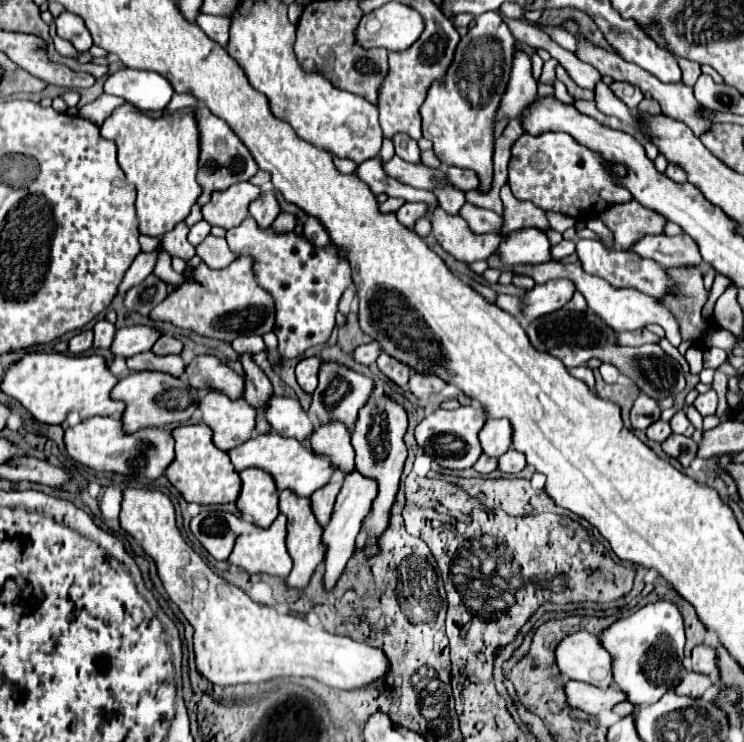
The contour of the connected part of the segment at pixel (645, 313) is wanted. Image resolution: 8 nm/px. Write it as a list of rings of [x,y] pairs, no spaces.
[[[495,254],[489,256],[489,266],[491,268],[499,268],[499,270],[513,270],[515,274],[529,274],[533,276],[533,280],[537,284],[545,284],[553,278],[567,278],[575,284],[575,288],[585,296],[589,308],[593,312],[597,312],[611,328],[615,328],[617,332],[621,330],[641,330],[645,328],[647,324],[659,324],[663,330],[665,330],[665,338],[673,344],[673,346],[679,346],[681,344],[681,334],[679,334],[679,326],[673,318],[673,314],[661,306],[661,302],[657,302],[655,298],[639,292],[639,290],[631,290],[631,288],[613,288],[609,286],[603,278],[597,278],[597,276],[591,276],[583,270],[583,266],[579,262],[573,262],[573,264],[561,264],[561,262],[545,262],[545,264],[517,264],[517,266],[505,266],[499,262],[499,258]]]

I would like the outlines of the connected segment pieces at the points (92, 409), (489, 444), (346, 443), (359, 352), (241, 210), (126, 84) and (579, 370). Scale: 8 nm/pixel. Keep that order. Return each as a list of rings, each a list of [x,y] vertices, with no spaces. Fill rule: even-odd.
[[[25,354],[19,362],[11,364],[1,380],[1,392],[15,398],[37,422],[61,424],[69,412],[77,412],[81,418],[123,414],[123,402],[109,398],[117,378],[105,366],[105,360],[97,354],[73,356],[73,354]]]
[[[507,418],[487,420],[483,430],[479,432],[479,442],[487,456],[497,458],[499,454],[507,452],[511,446],[511,424],[507,422]]]
[[[341,422],[319,426],[311,434],[311,448],[319,456],[327,456],[335,470],[351,474],[355,470],[355,450],[351,446],[351,432]]]
[[[369,342],[369,344],[361,344],[353,350],[353,360],[365,366],[371,366],[379,356],[379,344],[377,342]]]
[[[239,182],[225,190],[215,190],[211,200],[201,208],[203,220],[225,230],[239,226],[249,216],[247,208],[259,194],[261,190],[249,182]]]
[[[123,68],[107,76],[105,92],[121,96],[141,110],[163,110],[173,96],[173,86],[157,72]]]
[[[577,366],[577,368],[571,368],[569,372],[571,372],[571,376],[575,376],[577,380],[585,382],[585,384],[587,384],[591,390],[595,388],[595,378],[593,378],[591,368],[587,368],[587,366]]]

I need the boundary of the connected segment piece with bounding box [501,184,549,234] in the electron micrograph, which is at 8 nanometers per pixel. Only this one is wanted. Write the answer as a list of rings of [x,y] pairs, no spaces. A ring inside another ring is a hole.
[[[505,184],[501,188],[501,200],[505,204],[505,226],[503,226],[503,234],[511,232],[511,230],[519,230],[519,228],[539,228],[539,230],[547,230],[549,222],[545,218],[545,212],[541,208],[535,208],[531,202],[521,202],[517,200],[509,186]]]

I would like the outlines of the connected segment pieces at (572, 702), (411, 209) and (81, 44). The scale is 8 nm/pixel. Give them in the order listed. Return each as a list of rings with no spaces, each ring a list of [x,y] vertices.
[[[565,680],[563,682],[567,706],[577,708],[585,714],[599,714],[601,710],[613,708],[617,702],[623,702],[623,692],[615,688],[599,690],[597,686],[585,684],[585,682],[575,682],[575,680]]]
[[[405,202],[399,210],[397,210],[397,218],[401,224],[407,224],[409,228],[413,228],[415,220],[421,218],[425,214],[425,206],[423,204],[411,204],[411,202]]]
[[[61,12],[53,22],[55,22],[55,26],[57,26],[57,34],[59,34],[61,38],[69,40],[79,52],[87,52],[89,46],[93,44],[89,30],[85,28],[83,20],[81,20],[77,14]]]

